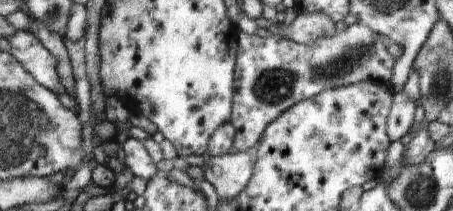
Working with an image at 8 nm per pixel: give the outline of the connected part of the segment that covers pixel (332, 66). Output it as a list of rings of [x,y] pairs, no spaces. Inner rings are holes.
[[[358,22],[310,44],[292,42],[279,34],[262,38],[239,33],[234,64],[234,100],[229,120],[236,134],[230,153],[243,153],[257,146],[266,127],[280,114],[300,101],[318,96],[322,90],[360,82],[388,85],[394,65],[395,60],[380,35]]]

